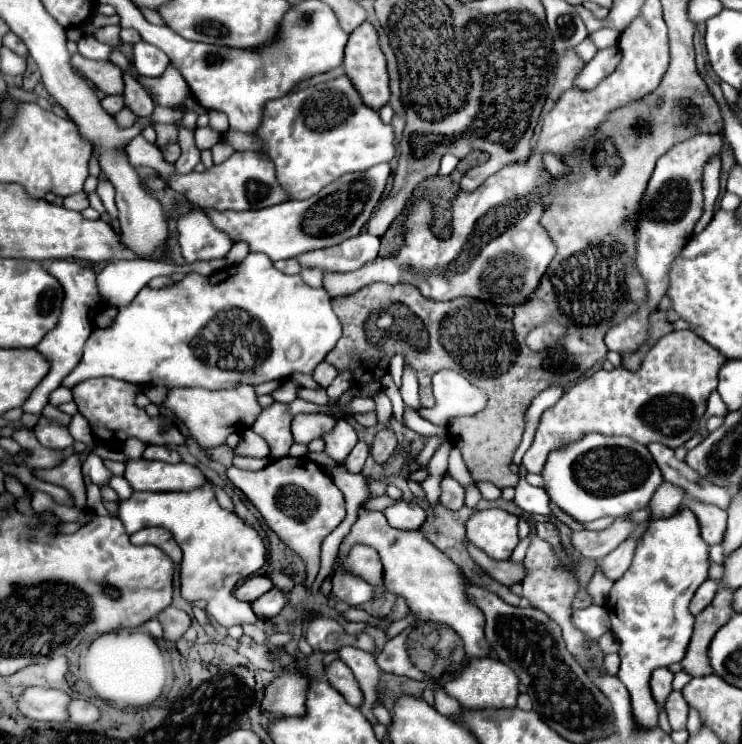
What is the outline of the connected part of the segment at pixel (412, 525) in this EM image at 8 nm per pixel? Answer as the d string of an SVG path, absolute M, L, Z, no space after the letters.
M404 500L388 506L384 510L384 516L388 524L398 530L418 530L420 524L426 522L426 510L422 510L418 504L410 504Z

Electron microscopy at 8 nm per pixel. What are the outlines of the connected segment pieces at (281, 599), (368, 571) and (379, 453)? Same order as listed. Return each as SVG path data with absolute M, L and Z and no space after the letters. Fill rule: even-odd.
M272 588L270 592L266 592L264 596L260 596L260 600L252 602L254 614L264 616L264 618L274 618L280 614L280 610L288 604L288 594L282 592L280 588Z
M356 546L352 548L348 560L348 570L356 572L358 576L364 576L370 584L374 584L376 596L382 596L386 590L382 588L382 568L380 568L380 560L378 556L372 552L372 548L364 548L364 546Z
M378 432L378 436L374 436L370 454L378 464L384 464L392 454L392 432Z

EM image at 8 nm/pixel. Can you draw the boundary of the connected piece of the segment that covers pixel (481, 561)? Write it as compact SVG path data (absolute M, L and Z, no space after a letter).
M468 544L468 552L470 558L484 570L488 572L494 580L498 580L504 586L512 586L512 584L522 584L526 578L526 566L524 562L494 562L492 558L484 556L484 552L478 552L476 548L472 548L472 544Z

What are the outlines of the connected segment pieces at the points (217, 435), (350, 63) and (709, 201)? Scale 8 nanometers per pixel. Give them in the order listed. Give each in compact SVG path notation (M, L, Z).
M238 384L230 390L216 392L204 388L174 388L168 392L164 406L170 408L188 426L190 434L198 440L202 448L214 448L224 444L230 432L236 432L240 428L246 430L260 414L260 408L256 404L256 392L250 384Z
M370 22L360 24L346 44L346 56L344 56L344 70L352 84L356 84L356 90L360 92L364 104L368 104L372 110L380 110L390 100L390 80L388 80L388 68L386 68L386 56L378 42L378 32Z
M712 156L710 162L704 166L704 176L702 176L702 188L704 188L704 202L706 202L706 208L704 208L704 214L700 218L700 222L696 224L694 232L702 232L708 222L712 220L714 216L714 202L718 198L718 190L720 190L720 158L718 156Z

